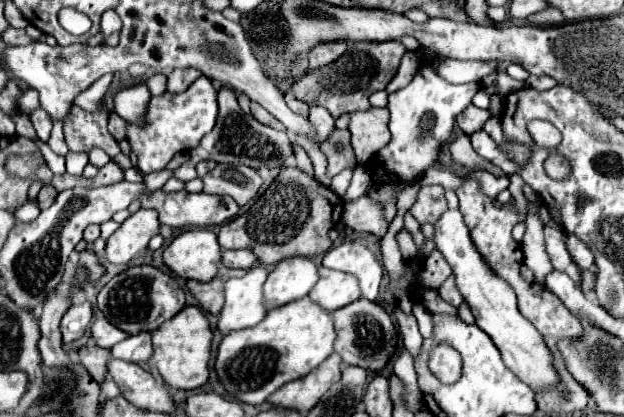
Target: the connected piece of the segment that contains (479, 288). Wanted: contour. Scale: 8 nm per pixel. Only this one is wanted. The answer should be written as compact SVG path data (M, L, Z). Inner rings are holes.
M445 210L435 224L433 240L435 240L435 248L443 254L443 258L451 266L453 276L455 276L455 286L461 292L461 296L465 298L465 302L469 304L475 316L475 324L483 332L489 334L493 344L499 348L507 368L513 370L533 390L549 388L549 384L553 386L559 380L559 376L553 370L551 354L541 334L529 320L525 320L525 316L521 316L513 288L509 288L509 284L505 284L505 280L501 280L501 276L497 276L489 268L485 258L475 250L469 228L463 222L463 214L459 210Z

